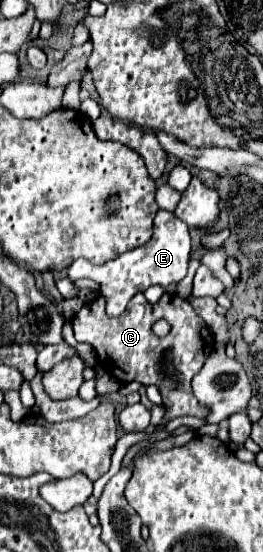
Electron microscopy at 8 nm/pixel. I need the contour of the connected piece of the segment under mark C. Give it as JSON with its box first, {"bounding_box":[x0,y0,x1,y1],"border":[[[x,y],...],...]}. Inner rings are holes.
{"bounding_box":[72,293,214,433],"border":[[[138,293],[130,301],[126,313],[122,313],[120,317],[108,317],[104,307],[104,297],[98,297],[96,301],[86,303],[80,313],[76,313],[76,317],[72,319],[76,341],[94,347],[96,357],[102,363],[100,367],[112,377],[116,377],[120,383],[136,381],[144,387],[156,385],[160,389],[166,415],[154,431],[160,433],[168,421],[182,415],[206,419],[206,413],[210,411],[198,403],[190,383],[192,377],[202,369],[208,355],[214,351],[214,339],[208,331],[208,325],[192,309],[192,305],[176,293],[164,293],[162,299],[156,305],[152,305],[142,293]],[[160,319],[166,319],[170,323],[170,333],[166,337],[158,337],[152,331],[152,325]]]}

